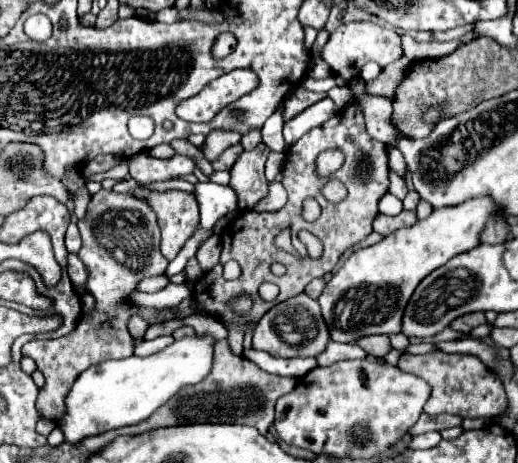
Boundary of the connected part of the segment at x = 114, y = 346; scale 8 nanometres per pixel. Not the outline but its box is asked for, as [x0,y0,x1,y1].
[23,190,201,420]

